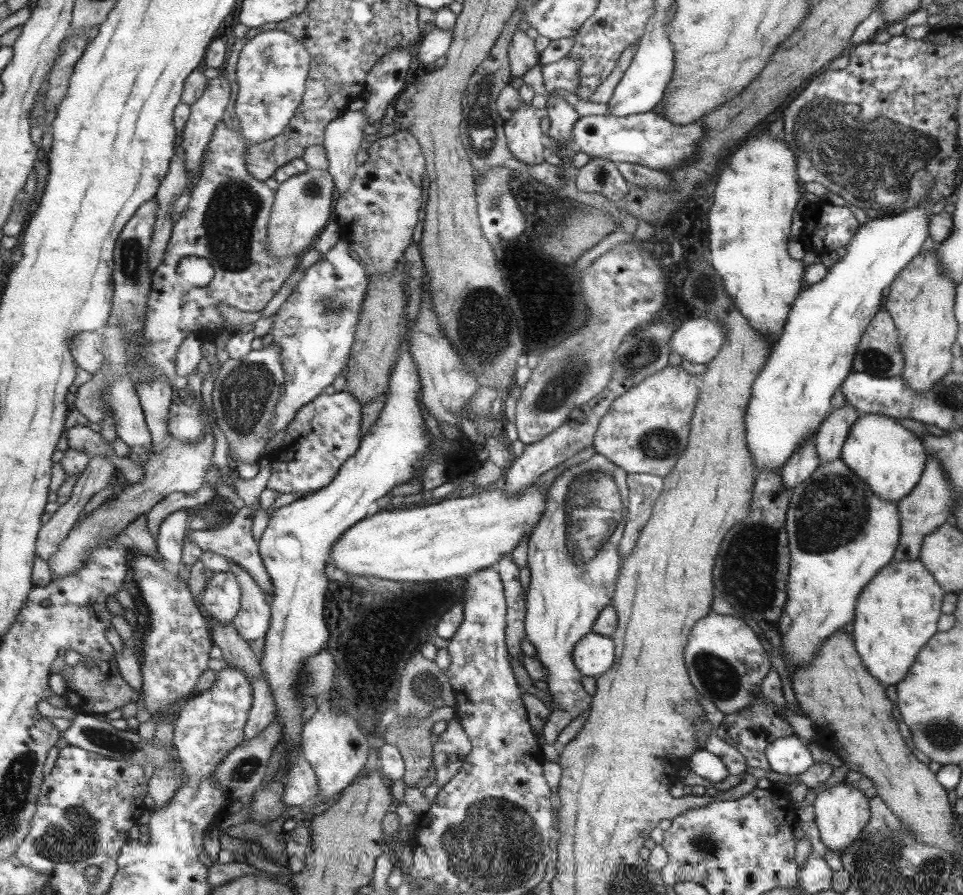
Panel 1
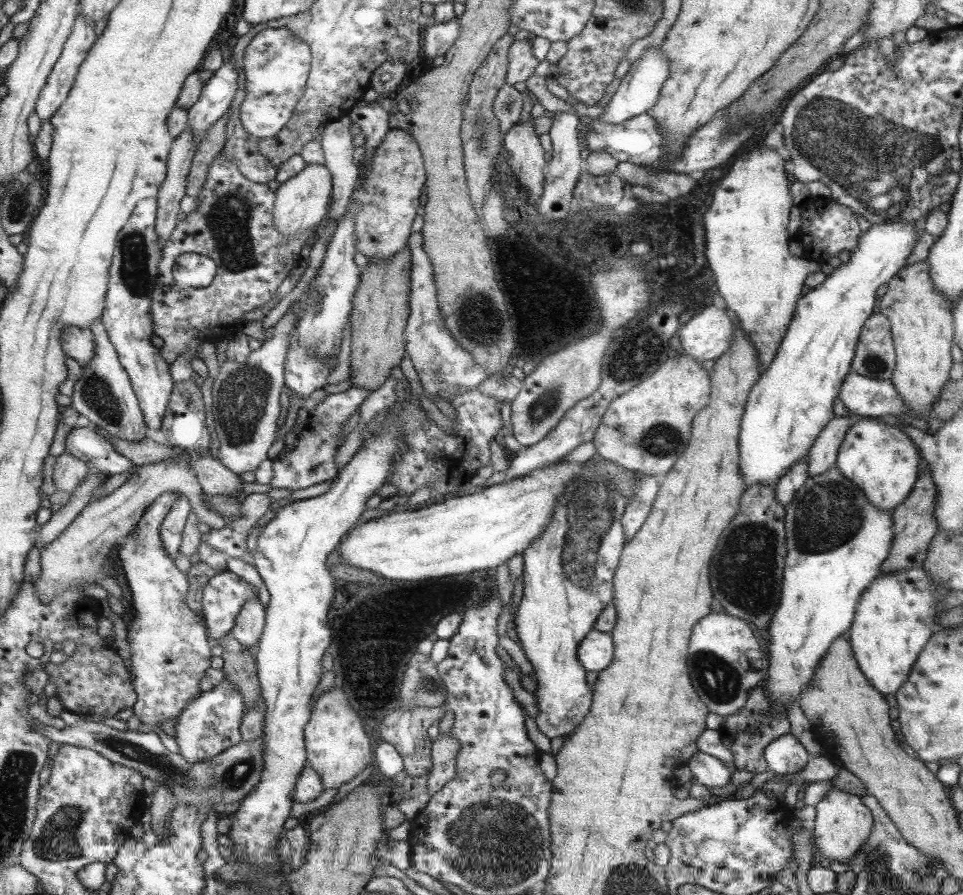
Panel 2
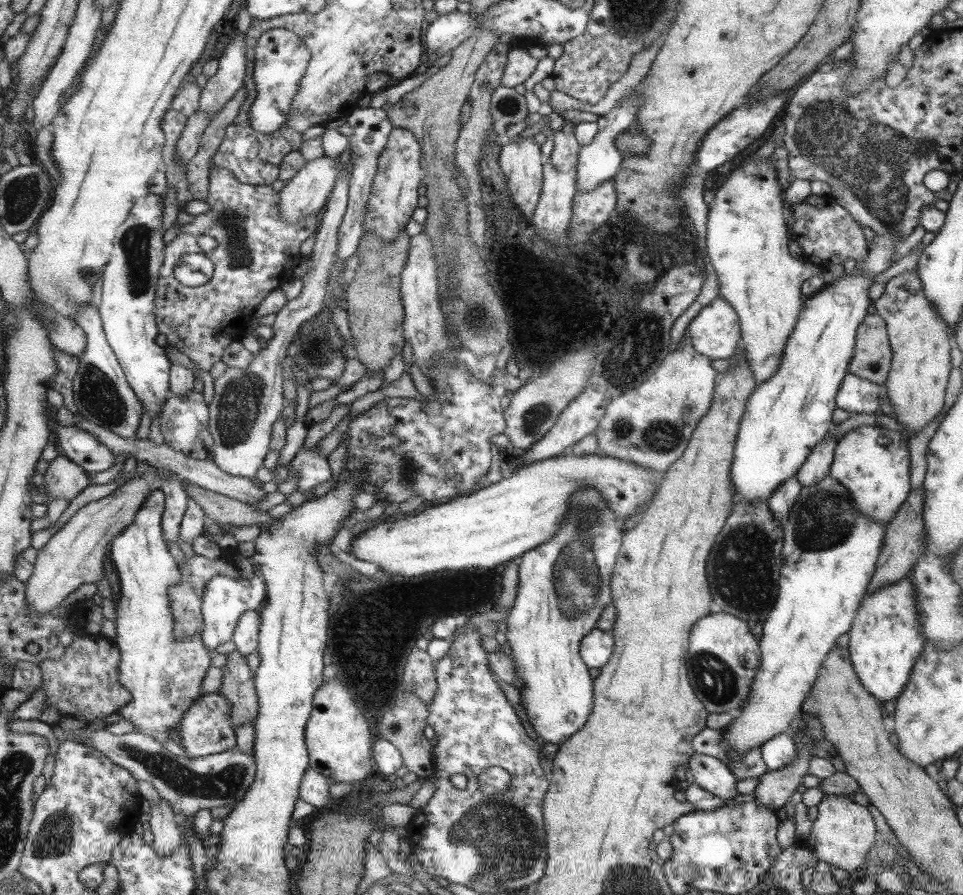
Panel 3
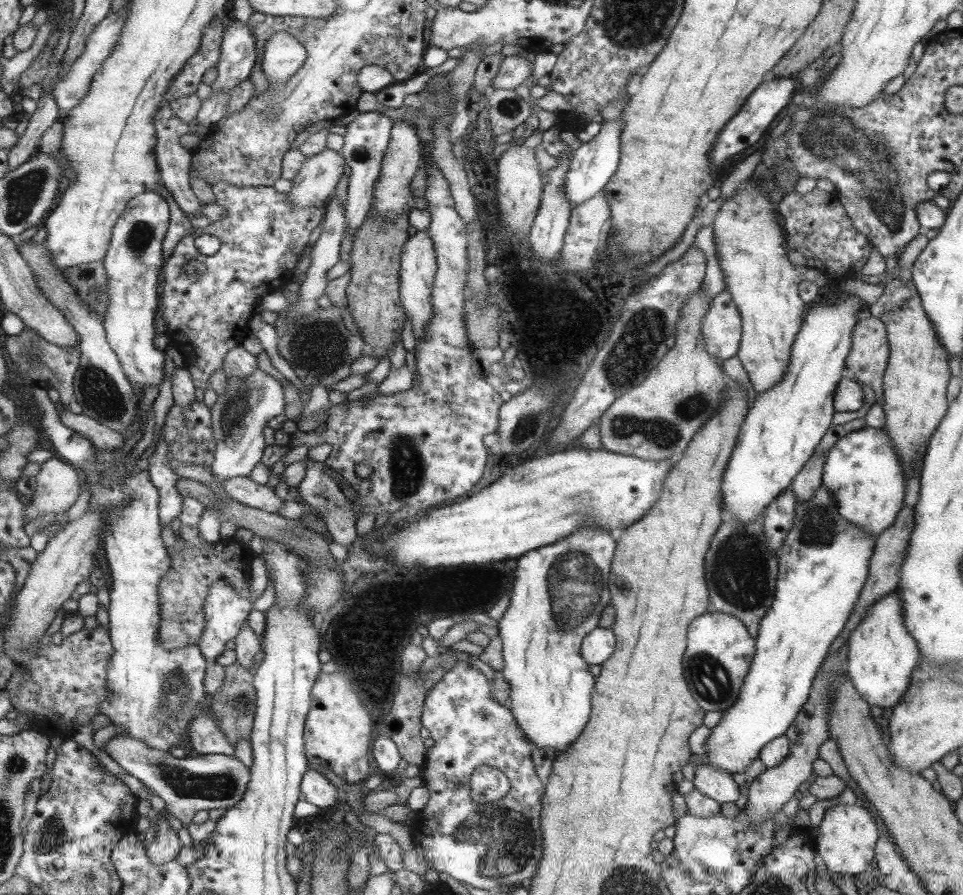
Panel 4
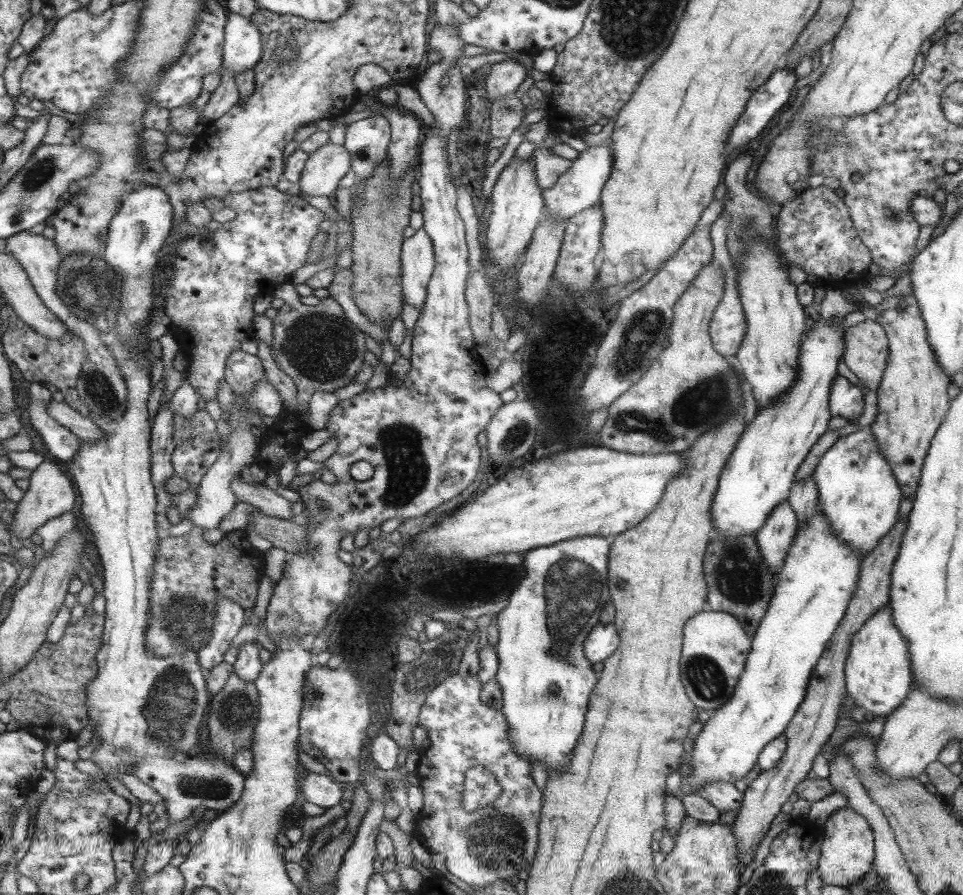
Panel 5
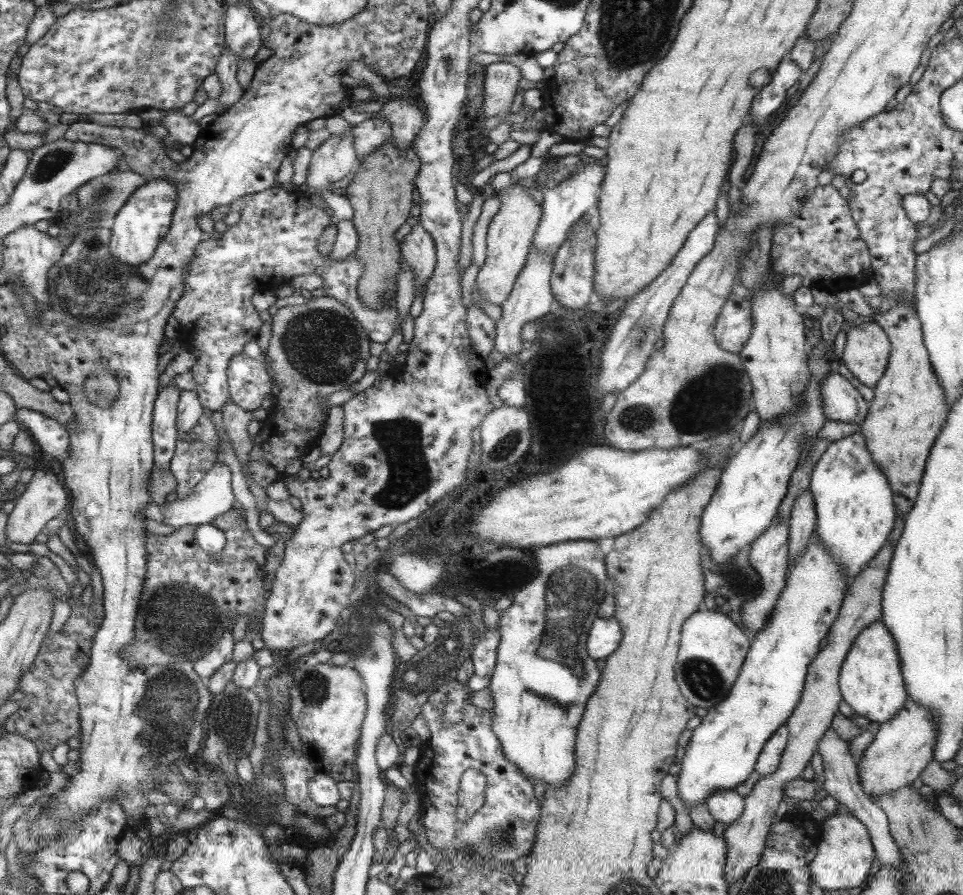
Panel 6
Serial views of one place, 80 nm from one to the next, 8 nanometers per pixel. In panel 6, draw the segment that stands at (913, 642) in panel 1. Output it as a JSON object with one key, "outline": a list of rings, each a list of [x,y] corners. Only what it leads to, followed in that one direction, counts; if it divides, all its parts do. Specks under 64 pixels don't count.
{"outline":[[[881,620],[875,621],[856,637],[855,643],[849,650],[840,668],[839,687],[843,700],[851,707],[854,714],[867,718],[869,723],[877,722],[877,724],[881,724],[891,720],[907,702],[908,690],[903,686],[903,679],[901,678],[901,671],[898,665],[898,654],[896,653],[895,642],[893,642],[891,636],[893,634],[885,629],[884,622],[881,622]]]}

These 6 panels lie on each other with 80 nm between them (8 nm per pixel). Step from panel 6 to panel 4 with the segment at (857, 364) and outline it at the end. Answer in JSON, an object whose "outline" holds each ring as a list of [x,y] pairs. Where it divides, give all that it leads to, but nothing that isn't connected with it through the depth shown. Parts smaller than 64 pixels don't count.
{"outline":[[[877,317],[857,320],[852,328],[852,346],[845,363],[859,382],[873,390],[874,400],[880,406],[883,404],[883,376],[888,368],[885,329],[885,324]]]}

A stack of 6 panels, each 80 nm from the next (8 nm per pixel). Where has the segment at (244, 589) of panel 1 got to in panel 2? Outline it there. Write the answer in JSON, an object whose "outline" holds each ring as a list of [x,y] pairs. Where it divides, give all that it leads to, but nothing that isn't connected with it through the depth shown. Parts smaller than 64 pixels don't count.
{"outline":[[[257,597],[245,601],[235,618],[230,636],[241,646],[250,647],[257,644],[265,624],[265,607],[259,603]]]}

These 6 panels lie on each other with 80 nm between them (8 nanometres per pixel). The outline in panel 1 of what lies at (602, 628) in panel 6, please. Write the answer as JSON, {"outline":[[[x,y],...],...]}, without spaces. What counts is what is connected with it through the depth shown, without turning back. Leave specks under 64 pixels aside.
{"outline":[[[593,632],[578,642],[572,651],[572,660],[581,674],[594,678],[608,671],[615,658],[615,642],[610,637]]]}

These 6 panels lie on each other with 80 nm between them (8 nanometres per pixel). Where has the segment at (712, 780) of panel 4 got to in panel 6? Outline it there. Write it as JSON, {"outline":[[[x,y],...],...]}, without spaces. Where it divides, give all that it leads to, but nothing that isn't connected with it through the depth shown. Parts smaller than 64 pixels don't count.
{"outline":[[[733,789],[714,792],[704,800],[707,812],[712,815],[715,822],[729,826],[741,816],[744,809],[744,798]]]}

